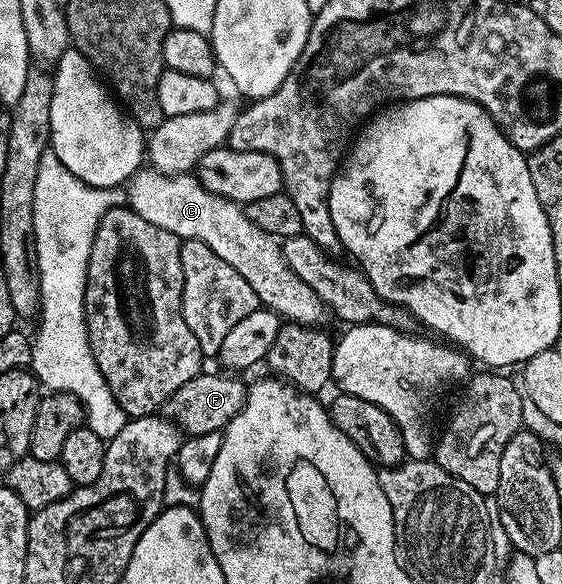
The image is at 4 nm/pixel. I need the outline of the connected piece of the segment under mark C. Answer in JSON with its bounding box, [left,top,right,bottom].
[126,168,326,327]

